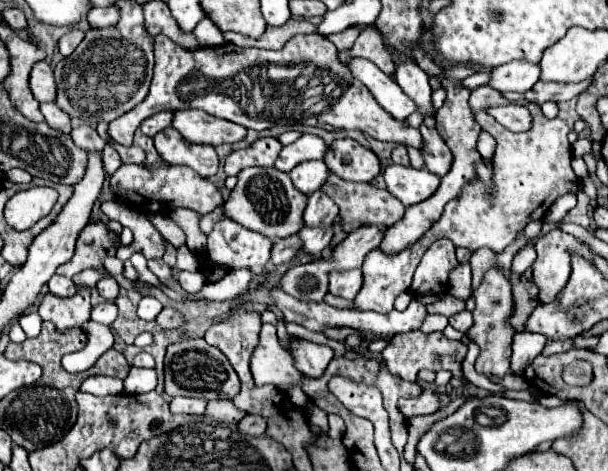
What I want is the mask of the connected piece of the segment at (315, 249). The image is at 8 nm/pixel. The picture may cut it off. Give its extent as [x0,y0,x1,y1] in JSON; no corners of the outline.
[299,228,333,256]

